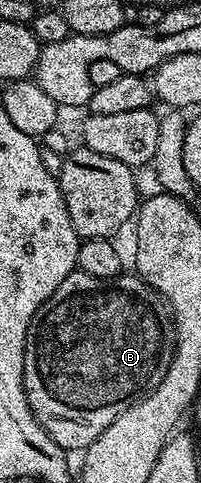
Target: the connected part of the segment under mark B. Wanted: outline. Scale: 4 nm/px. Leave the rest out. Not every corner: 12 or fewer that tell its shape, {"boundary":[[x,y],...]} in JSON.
{"boundary":[[75,270],[25,339],[25,393],[84,450],[161,385],[170,305]]}

